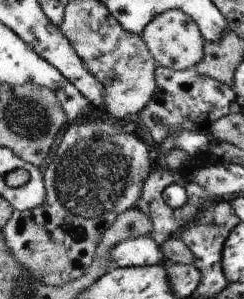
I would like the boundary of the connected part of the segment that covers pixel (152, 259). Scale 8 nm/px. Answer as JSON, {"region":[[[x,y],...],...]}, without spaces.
{"region":[[[149,235],[122,240],[110,252],[110,262],[114,268],[152,266],[163,258],[160,248],[158,242]]]}

